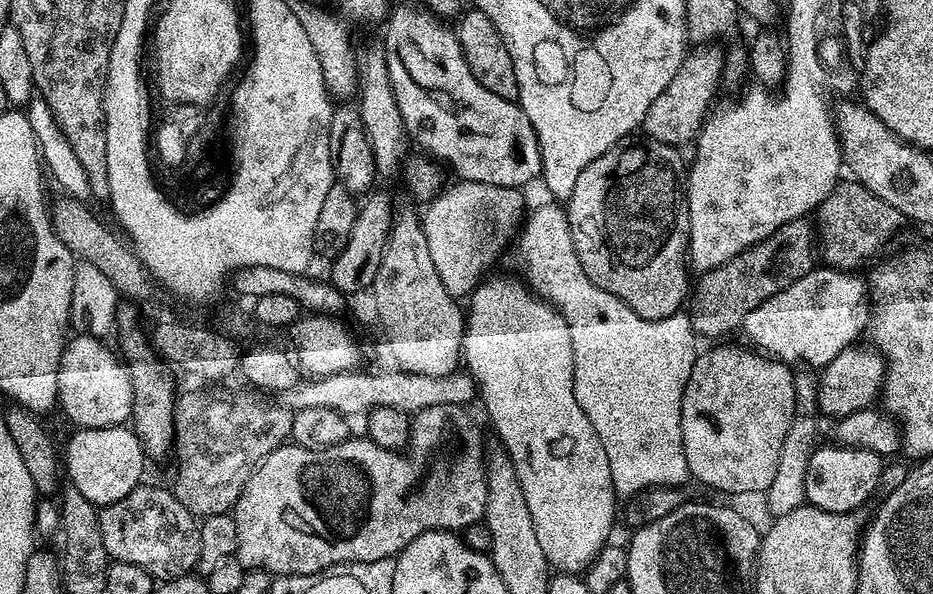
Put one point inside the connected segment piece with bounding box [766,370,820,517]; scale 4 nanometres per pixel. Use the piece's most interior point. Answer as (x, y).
(786, 493)

